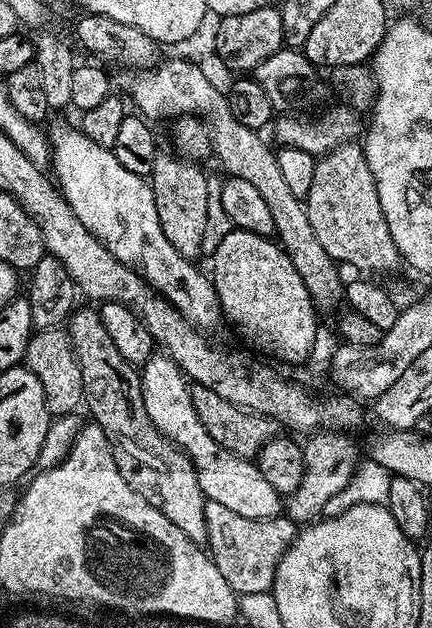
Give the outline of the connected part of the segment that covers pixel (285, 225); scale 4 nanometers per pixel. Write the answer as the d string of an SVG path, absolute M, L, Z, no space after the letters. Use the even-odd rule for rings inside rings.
M163 60L161 63L154 66L153 69L140 69L129 74L130 82L127 83L126 89L130 92L129 100L132 102L134 100L134 105L139 114L147 119L155 119L154 117L164 116L167 119L173 118L175 115L189 115L192 117L200 117L202 118L202 122L206 125L206 130L208 131L208 135L210 136L210 147L213 153L213 156L216 158L219 157L222 160L222 165L227 170L225 171L231 177L239 177L240 179L248 179L248 183L252 183L252 187L256 187L256 191L260 191L260 195L264 199L264 203L268 203L268 211L272 211L272 219L274 220L274 233L276 234L277 240L280 242L283 249L289 253L290 258L292 259L292 263L296 267L296 271L300 271L300 279L304 279L304 287L308 287L308 295L312 298L315 303L315 306L319 310L322 309L334 309L339 304L340 306L344 301L344 277L341 277L338 274L339 266L330 258L328 255L328 251L324 251L324 247L320 247L320 239L316 239L316 231L312 231L312 223L308 223L308 215L306 214L306 207L303 201L300 199L296 199L296 195L292 195L292 190L288 188L288 183L284 179L284 174L280 171L280 163L278 162L278 154L272 148L270 150L271 142L267 140L265 141L262 138L263 134L259 132L257 129L249 129L248 127L244 127L244 123L240 123L236 119L236 115L232 115L232 107L228 107L228 99L226 98L225 92L220 88L217 89L216 86L210 82L210 77L205 73L204 70L201 69L198 65L193 65L190 61L166 61Z

